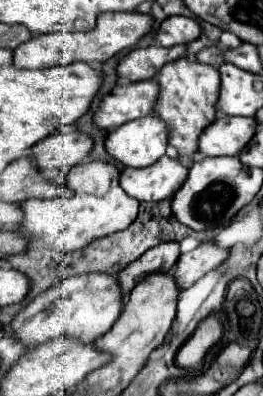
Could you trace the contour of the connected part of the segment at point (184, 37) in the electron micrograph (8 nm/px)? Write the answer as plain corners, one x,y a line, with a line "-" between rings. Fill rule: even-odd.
171,17
159,25
155,41
163,47
173,47
179,43
189,43
201,35
201,27
195,19
189,17

